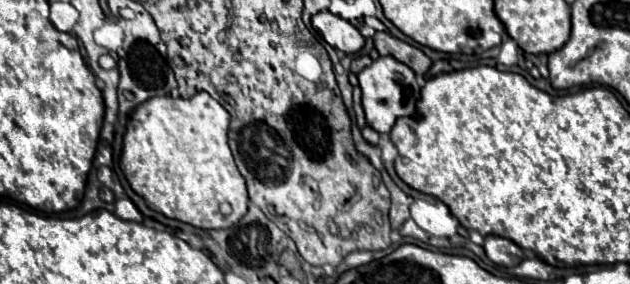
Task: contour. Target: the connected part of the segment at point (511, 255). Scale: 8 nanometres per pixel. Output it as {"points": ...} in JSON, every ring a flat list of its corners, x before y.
{"points":[[495,234,485,236,483,248,485,248,489,260,495,264,501,264,501,266,515,266,525,258,523,250,515,242,501,238,501,236,495,236]]}

